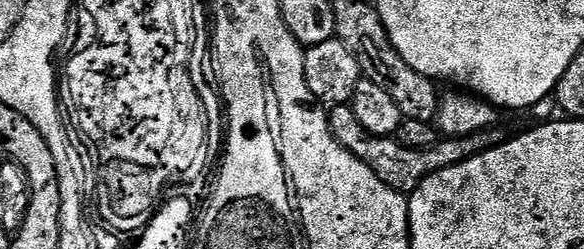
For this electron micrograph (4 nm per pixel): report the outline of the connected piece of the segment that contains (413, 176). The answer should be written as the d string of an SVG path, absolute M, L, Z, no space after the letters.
M332 105L329 110L329 117L335 138L347 150L359 157L361 161L369 164L377 172L377 176L382 182L400 192L410 192L417 189L423 183L423 179L428 178L433 172L456 166L473 156L484 154L486 150L492 150L494 146L500 146L501 143L506 142L509 137L508 131L492 128L470 134L464 138L444 137L434 146L426 146L423 150L418 150L416 146L407 146L400 142L398 137L370 134L369 131L359 125L355 111L350 105Z

